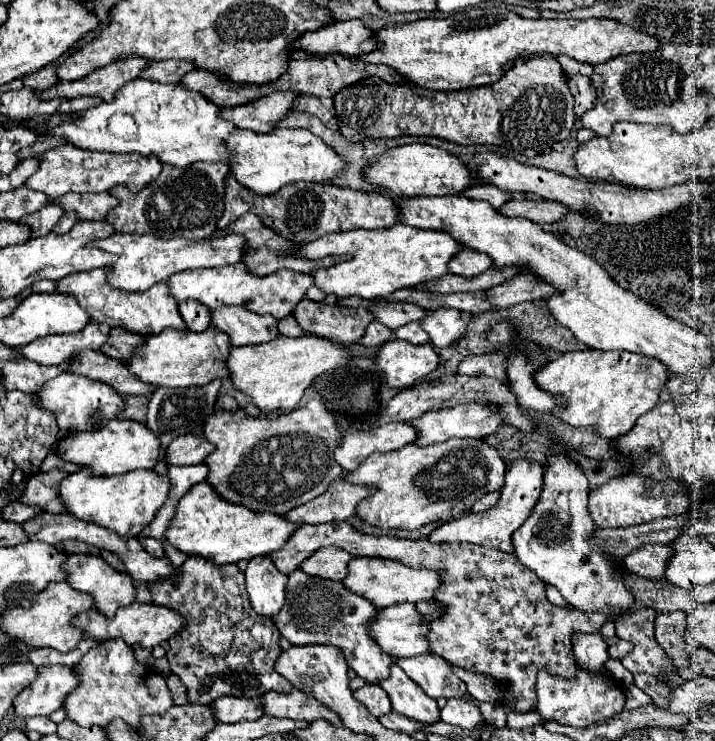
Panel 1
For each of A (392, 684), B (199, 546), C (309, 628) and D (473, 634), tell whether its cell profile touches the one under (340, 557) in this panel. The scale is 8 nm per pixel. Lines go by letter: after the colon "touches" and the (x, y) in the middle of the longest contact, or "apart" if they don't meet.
A: apart
B: apart
C: touches (318, 577)
D: touches (327, 546)

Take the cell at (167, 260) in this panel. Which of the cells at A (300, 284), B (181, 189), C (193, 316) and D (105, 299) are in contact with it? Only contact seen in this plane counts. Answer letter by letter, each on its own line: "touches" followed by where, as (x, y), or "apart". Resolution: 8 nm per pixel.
A: touches (203, 268)
B: touches (162, 237)
C: apart
D: touches (130, 291)

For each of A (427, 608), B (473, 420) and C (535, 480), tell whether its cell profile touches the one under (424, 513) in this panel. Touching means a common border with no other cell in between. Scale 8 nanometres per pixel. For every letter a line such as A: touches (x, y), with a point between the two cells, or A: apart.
A: apart
B: touches (447, 440)
C: touches (454, 518)

